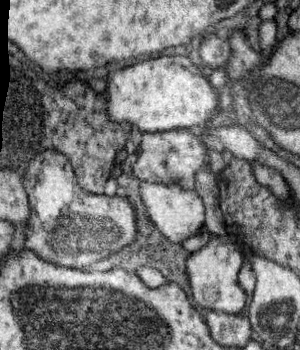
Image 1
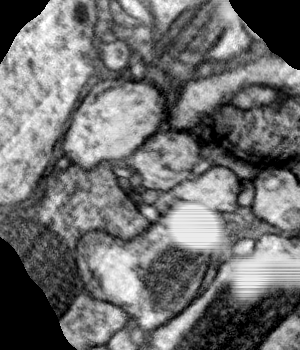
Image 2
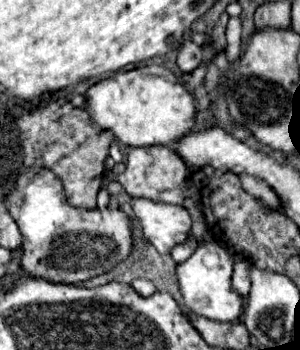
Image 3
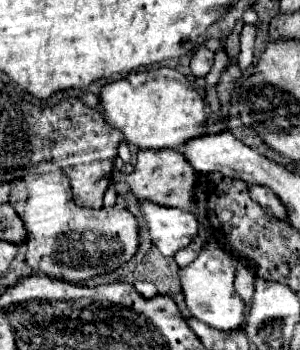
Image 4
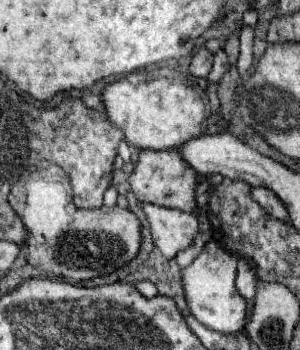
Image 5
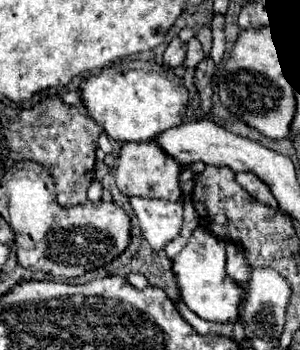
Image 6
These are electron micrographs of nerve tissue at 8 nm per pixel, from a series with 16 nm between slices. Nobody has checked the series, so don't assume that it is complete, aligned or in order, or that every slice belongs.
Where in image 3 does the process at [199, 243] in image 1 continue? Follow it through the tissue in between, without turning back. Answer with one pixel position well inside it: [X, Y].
[183, 252]

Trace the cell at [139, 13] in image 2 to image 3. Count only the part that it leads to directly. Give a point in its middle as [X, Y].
[234, 26]

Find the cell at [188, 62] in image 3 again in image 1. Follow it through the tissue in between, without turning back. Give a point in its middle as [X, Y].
[214, 51]

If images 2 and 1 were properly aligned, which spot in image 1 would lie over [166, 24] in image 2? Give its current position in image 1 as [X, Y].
[272, 75]

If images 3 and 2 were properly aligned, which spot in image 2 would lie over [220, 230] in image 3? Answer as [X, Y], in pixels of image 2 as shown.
[258, 157]

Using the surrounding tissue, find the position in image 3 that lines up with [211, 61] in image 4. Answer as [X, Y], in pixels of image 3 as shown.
[198, 56]

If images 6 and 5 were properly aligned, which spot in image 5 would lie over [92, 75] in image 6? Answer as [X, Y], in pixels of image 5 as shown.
[117, 80]

